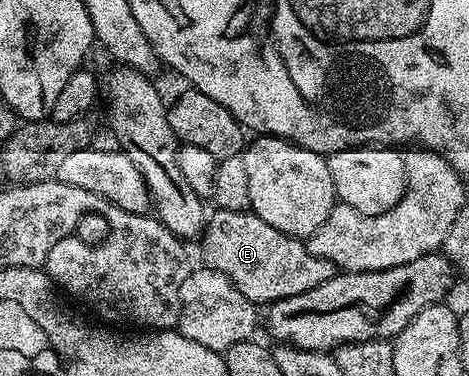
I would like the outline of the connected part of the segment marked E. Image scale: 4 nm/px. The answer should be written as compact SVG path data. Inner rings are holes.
M215 210L202 228L201 262L216 273L224 273L248 301L255 305L269 305L284 297L296 297L296 293L308 293L316 285L324 285L336 273L333 263L316 257L301 238L272 229L268 221L260 221L254 212Z

